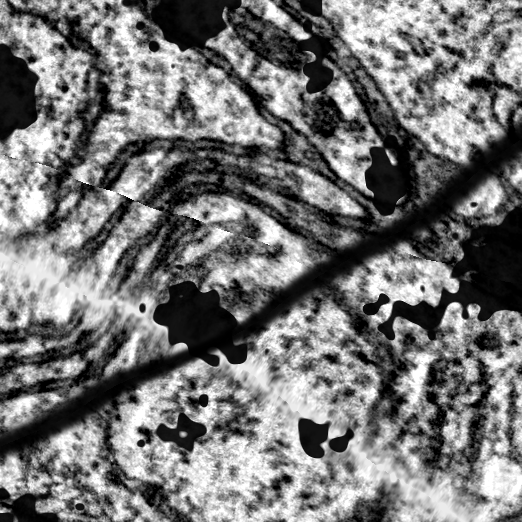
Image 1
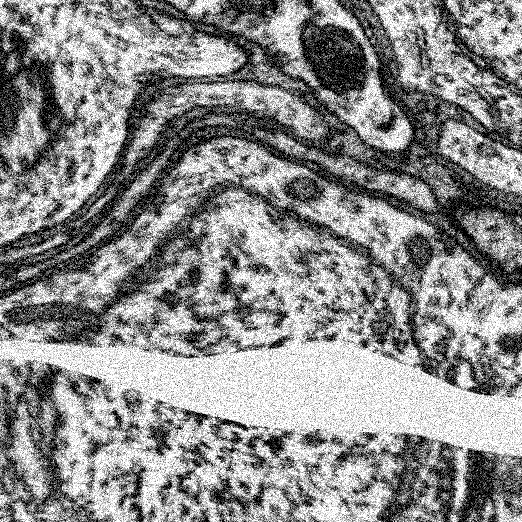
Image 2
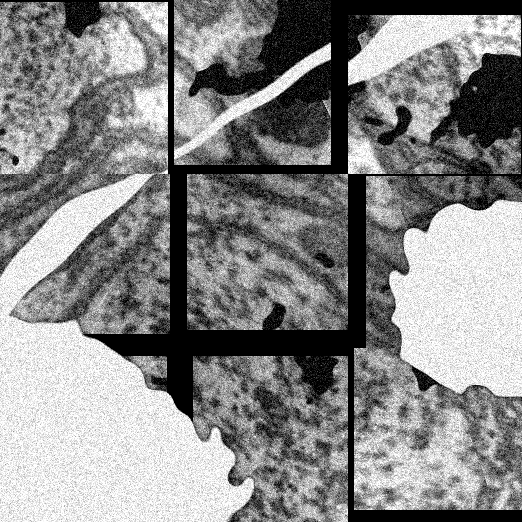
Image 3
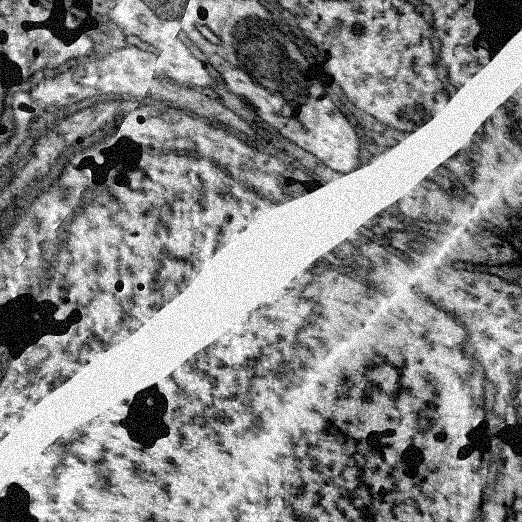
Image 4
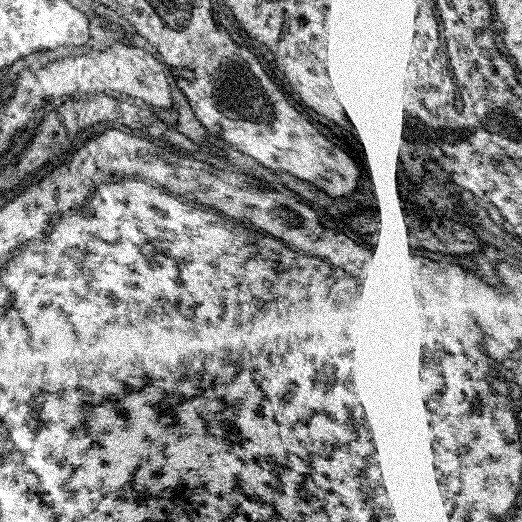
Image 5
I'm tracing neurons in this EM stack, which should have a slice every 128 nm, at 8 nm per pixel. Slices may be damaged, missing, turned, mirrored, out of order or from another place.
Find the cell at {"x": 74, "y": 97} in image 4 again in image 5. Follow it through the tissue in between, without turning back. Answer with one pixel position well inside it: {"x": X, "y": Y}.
{"x": 137, "y": 72}

